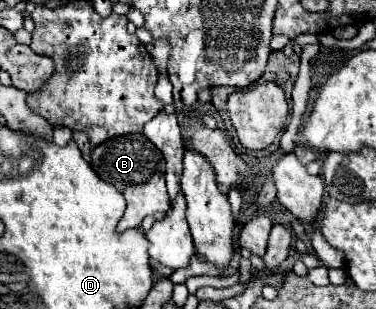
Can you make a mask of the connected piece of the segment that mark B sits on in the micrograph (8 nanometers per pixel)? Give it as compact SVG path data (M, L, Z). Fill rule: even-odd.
M142 133L114 137L98 147L94 147L92 149L92 167L104 181L112 183L126 197L126 211L116 227L120 233L130 227L140 227L140 223L146 215L152 215L156 211L166 213L170 209L170 197L168 197L166 185L164 185L166 161L164 161L162 153L156 149L156 145L150 143Z

